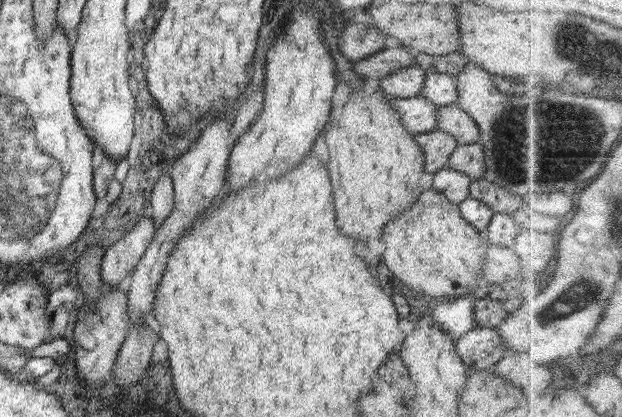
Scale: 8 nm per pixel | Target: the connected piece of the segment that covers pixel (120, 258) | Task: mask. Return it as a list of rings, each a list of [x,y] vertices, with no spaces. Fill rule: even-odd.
[[[150,212],[149,217],[142,217],[140,221],[134,223],[134,227],[131,230],[127,230],[117,242],[105,250],[100,265],[100,278],[105,288],[127,284],[129,276],[133,274],[135,266],[139,264],[139,260],[143,258],[145,250],[151,244],[155,230],[156,226]]]

